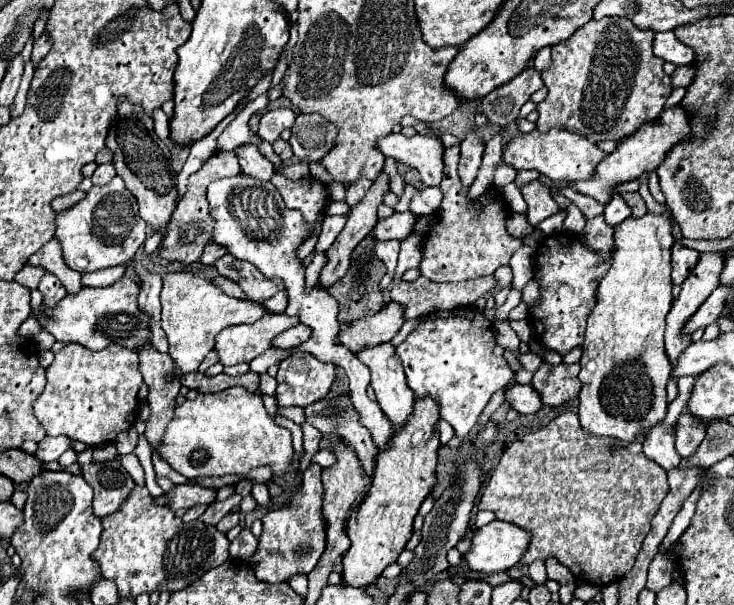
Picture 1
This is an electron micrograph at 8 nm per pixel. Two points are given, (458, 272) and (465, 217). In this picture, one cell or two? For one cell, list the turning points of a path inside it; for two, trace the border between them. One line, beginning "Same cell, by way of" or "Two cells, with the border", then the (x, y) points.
Same cell, by way of (454, 262)

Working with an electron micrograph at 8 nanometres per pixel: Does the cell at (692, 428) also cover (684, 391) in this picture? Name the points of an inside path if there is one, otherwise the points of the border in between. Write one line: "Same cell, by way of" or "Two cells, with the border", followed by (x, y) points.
Two cells, with the border (683, 459), (680, 458), (678, 451), (675, 449), (675, 431), (679, 417), (686, 410)

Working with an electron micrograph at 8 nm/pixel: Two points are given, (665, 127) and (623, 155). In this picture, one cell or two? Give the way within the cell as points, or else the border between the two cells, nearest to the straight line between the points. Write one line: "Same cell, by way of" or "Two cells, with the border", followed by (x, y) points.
Same cell, by way of (648, 149), (626, 161)

